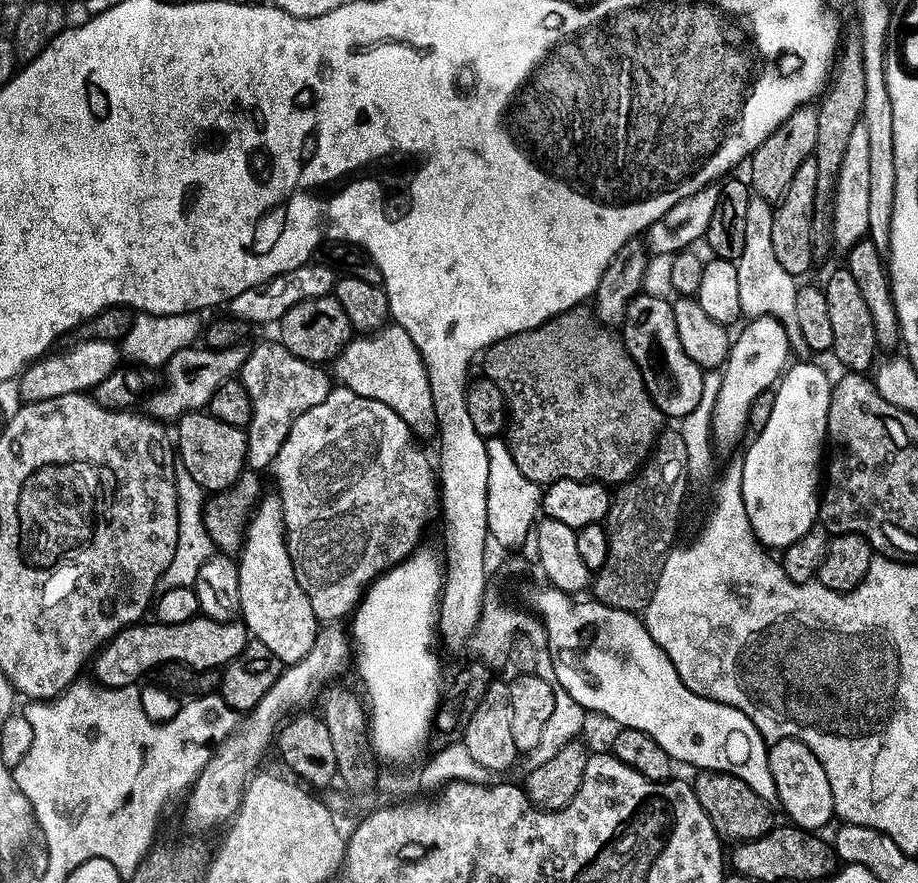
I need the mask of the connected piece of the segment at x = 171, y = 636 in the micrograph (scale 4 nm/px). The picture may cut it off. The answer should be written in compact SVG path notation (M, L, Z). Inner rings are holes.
M196 616L175 625L149 622L120 632L101 649L94 662L97 683L105 688L133 687L144 674L168 664L183 664L195 671L215 671L239 658L249 644L250 633L240 622L215 622Z

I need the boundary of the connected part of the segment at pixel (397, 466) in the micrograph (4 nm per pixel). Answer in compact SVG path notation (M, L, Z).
M337 387L320 406L314 410L302 414L294 421L290 430L289 438L282 446L281 453L276 458L274 473L276 482L280 486L278 495L284 507L284 527L288 538L288 553L293 560L294 572L297 574L298 582L302 589L309 595L310 603L313 606L313 614L317 621L332 626L336 620L344 620L356 608L356 603L364 596L364 591L394 564L400 564L420 544L420 535L432 516L432 511L438 508L438 472L428 461L428 456L416 445L413 429L402 419L390 406L382 406L382 402L374 402L370 398L362 398L354 394L349 388Z

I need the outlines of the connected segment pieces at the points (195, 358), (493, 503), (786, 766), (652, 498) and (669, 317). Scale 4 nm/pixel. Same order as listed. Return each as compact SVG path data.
M245 345L231 348L224 351L212 351L209 348L190 347L180 351L169 361L168 365L164 368L166 373L166 382L168 386L164 385L156 392L153 393L146 402L148 409L147 415L158 422L171 422L177 421L181 416L189 414L189 412L203 411L206 407L211 405L214 394L220 389L226 381L235 379L242 371L242 368L249 356L249 349Z
M501 437L491 438L487 444L490 456L490 482L487 490L488 530L494 544L504 548L520 548L528 540L538 522L543 505L543 487L530 482L514 462L508 443Z
M779 740L771 745L768 757L780 795L779 807L784 808L789 816L787 819L805 832L819 833L819 828L826 827L836 816L834 790L830 790L830 778L826 778L822 762L818 762L815 754L801 740Z
M665 429L639 475L621 485L613 495L606 521L609 558L593 579L592 595L597 603L637 614L647 611L664 569L665 558L675 547L682 508L691 484L688 447L682 433L677 429Z
M638 295L630 301L626 310L622 335L630 358L642 370L648 393L656 409L669 421L684 421L700 408L703 396L705 369L690 362L690 354L682 350L682 338L678 338L678 322L674 318L672 304L662 298Z

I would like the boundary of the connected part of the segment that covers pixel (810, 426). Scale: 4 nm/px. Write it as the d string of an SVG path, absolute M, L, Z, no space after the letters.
M796 364L784 373L775 389L776 401L774 414L766 430L755 437L756 441L748 448L742 467L742 498L750 526L761 544L769 550L788 549L817 527L820 519L820 501L822 499L822 464L820 459L826 456L828 439L828 419L832 401L833 381L816 364Z

